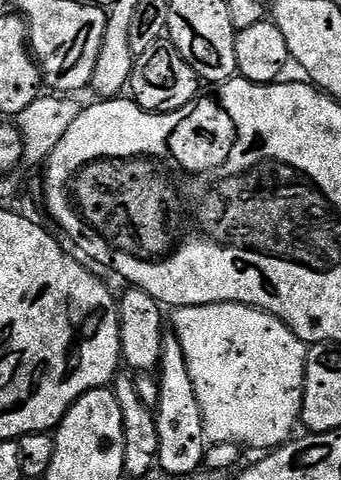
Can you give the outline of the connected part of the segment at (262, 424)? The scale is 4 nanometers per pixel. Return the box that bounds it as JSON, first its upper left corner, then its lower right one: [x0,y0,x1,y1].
[172,303,307,453]

